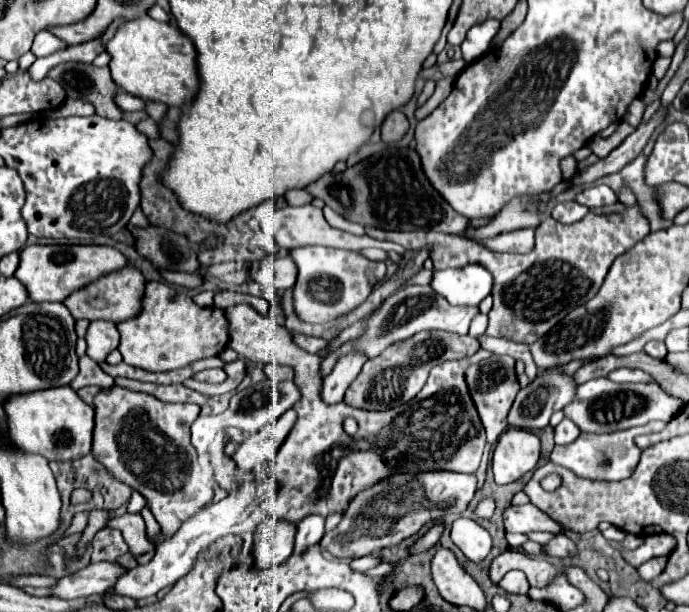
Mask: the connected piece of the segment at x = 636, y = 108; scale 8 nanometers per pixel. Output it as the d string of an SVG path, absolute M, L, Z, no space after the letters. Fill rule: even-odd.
M636 98L630 106L628 106L628 112L624 116L624 122L628 122L630 126L638 126L640 120L642 120L642 114L644 114L644 102L640 98Z

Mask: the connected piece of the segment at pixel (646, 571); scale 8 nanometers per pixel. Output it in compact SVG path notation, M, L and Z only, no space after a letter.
M664 556L650 558L648 562L640 564L636 570L638 570L638 574L640 574L642 580L652 580L652 578L656 578L666 568L666 562L668 562L668 558L664 558Z

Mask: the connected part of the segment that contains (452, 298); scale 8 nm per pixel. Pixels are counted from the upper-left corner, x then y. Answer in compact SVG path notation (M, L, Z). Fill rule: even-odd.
M468 264L464 268L436 270L432 288L450 304L480 304L492 292L492 274L484 266Z

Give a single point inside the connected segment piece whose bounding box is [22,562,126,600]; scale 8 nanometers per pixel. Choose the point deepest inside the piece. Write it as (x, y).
(97, 577)

